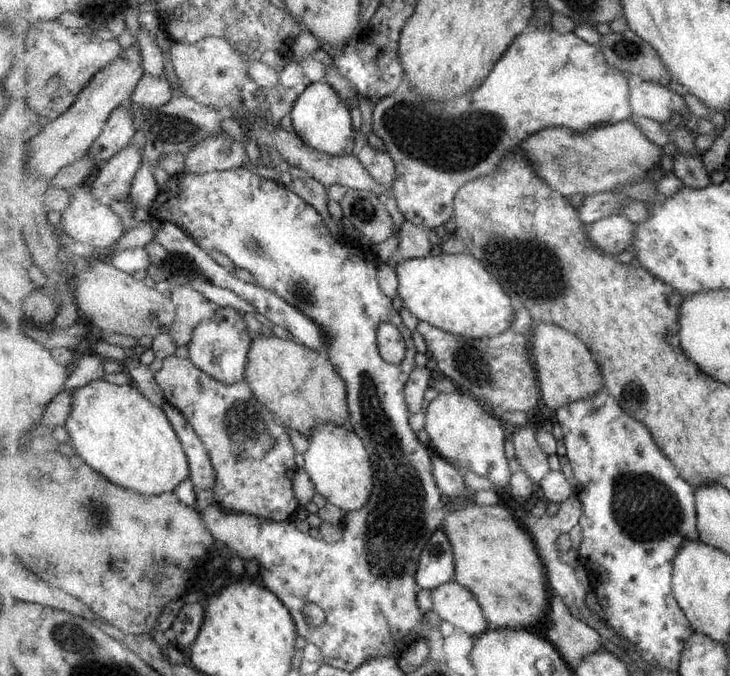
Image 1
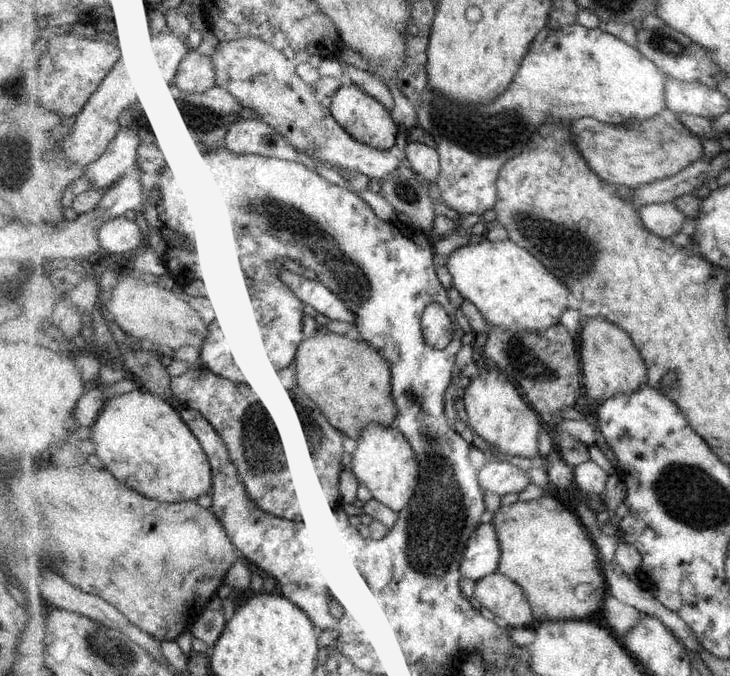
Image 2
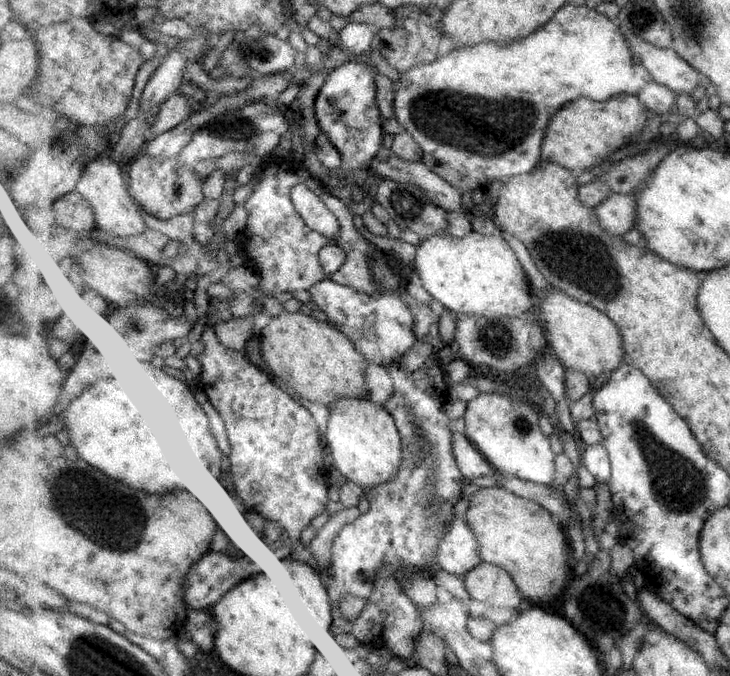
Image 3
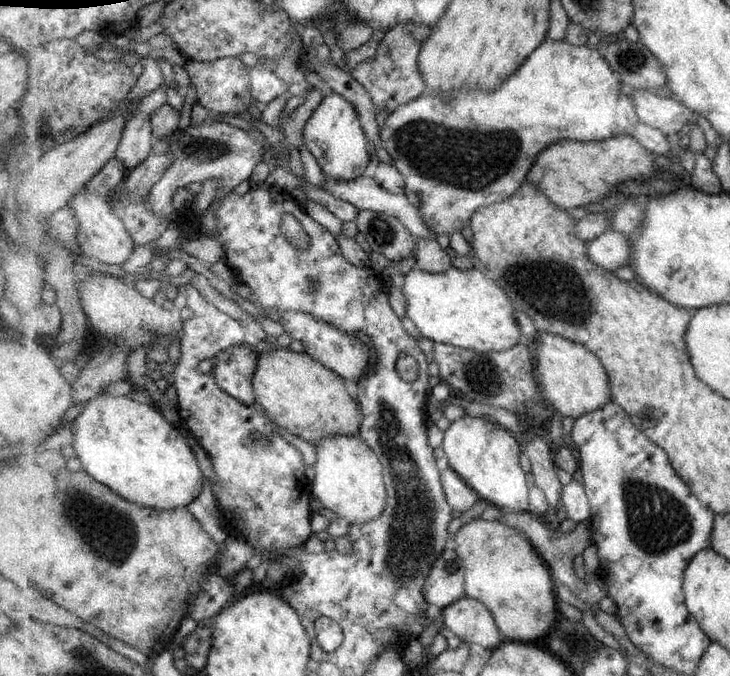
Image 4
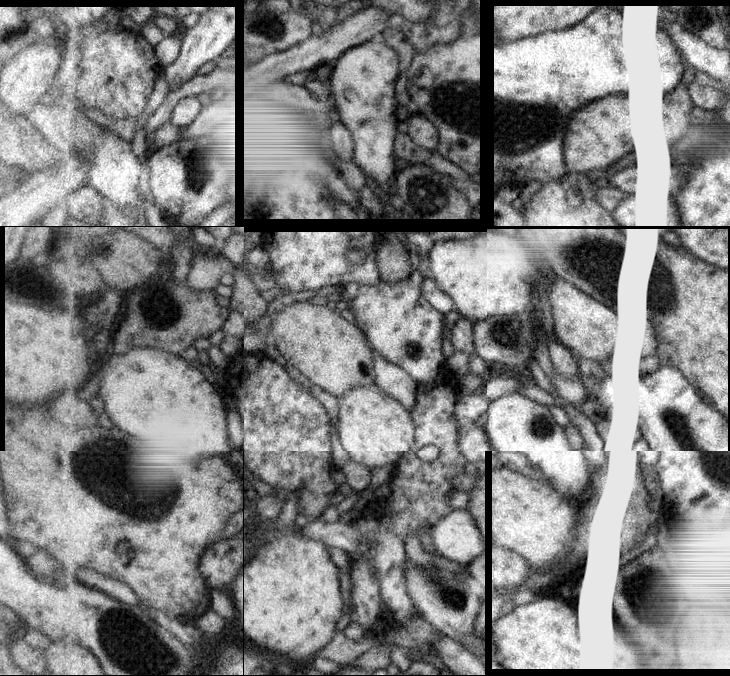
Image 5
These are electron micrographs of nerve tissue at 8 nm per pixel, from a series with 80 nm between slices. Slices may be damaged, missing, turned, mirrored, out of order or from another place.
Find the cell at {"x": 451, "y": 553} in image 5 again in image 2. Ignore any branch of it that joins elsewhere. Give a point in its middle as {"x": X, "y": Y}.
{"x": 483, "y": 556}

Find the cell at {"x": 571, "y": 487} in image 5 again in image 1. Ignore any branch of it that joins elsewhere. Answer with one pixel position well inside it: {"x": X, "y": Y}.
{"x": 460, "y": 427}

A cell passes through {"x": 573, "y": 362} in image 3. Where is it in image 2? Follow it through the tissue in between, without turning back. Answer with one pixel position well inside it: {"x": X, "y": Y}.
{"x": 611, "y": 364}

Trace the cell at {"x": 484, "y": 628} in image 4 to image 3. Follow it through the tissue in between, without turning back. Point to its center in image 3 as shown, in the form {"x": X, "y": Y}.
{"x": 493, "y": 585}

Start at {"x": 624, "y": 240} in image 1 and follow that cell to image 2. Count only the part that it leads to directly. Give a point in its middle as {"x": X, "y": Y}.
{"x": 667, "y": 219}

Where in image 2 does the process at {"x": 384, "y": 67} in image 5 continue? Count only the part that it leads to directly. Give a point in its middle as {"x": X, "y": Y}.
{"x": 365, "y": 118}

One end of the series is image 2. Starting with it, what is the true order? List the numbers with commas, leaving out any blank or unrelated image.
2, 1, 4, 3, 5

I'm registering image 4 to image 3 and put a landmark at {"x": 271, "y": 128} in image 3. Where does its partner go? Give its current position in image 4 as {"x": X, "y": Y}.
{"x": 259, "y": 152}

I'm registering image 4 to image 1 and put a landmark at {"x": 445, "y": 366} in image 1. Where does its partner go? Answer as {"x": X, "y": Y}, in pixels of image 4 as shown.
{"x": 461, "y": 384}

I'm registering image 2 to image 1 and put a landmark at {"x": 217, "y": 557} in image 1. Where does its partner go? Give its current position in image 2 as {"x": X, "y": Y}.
{"x": 234, "y": 563}

